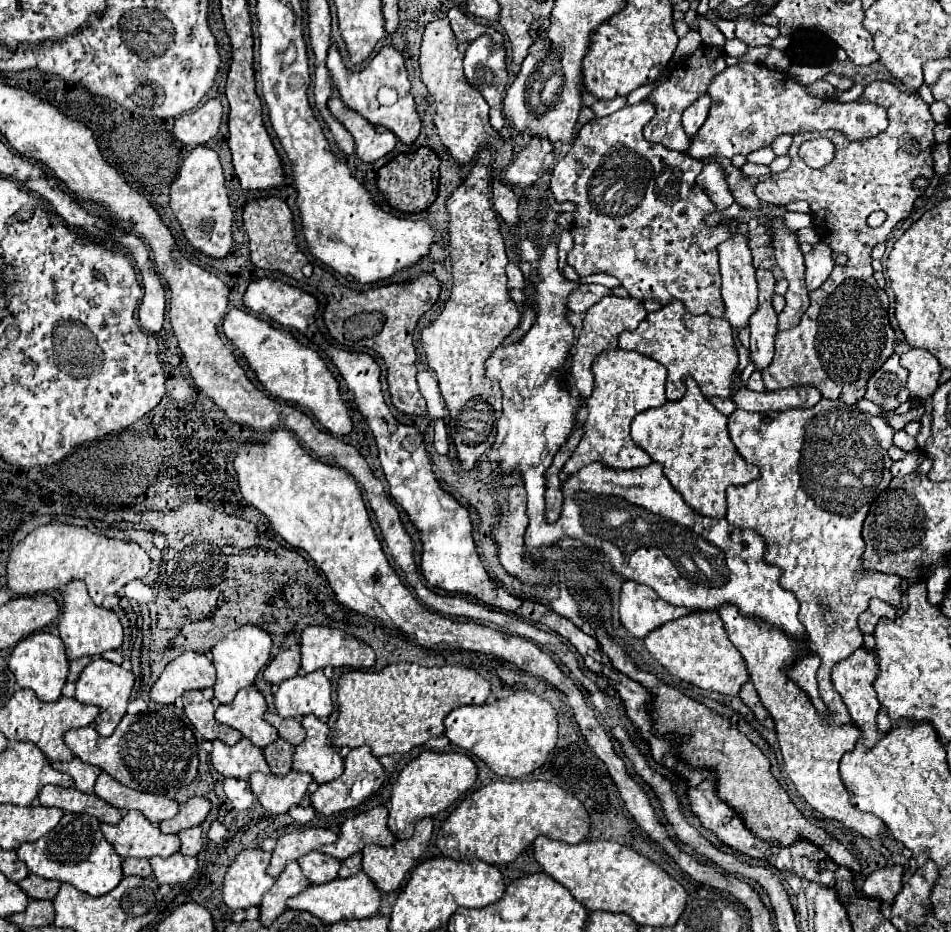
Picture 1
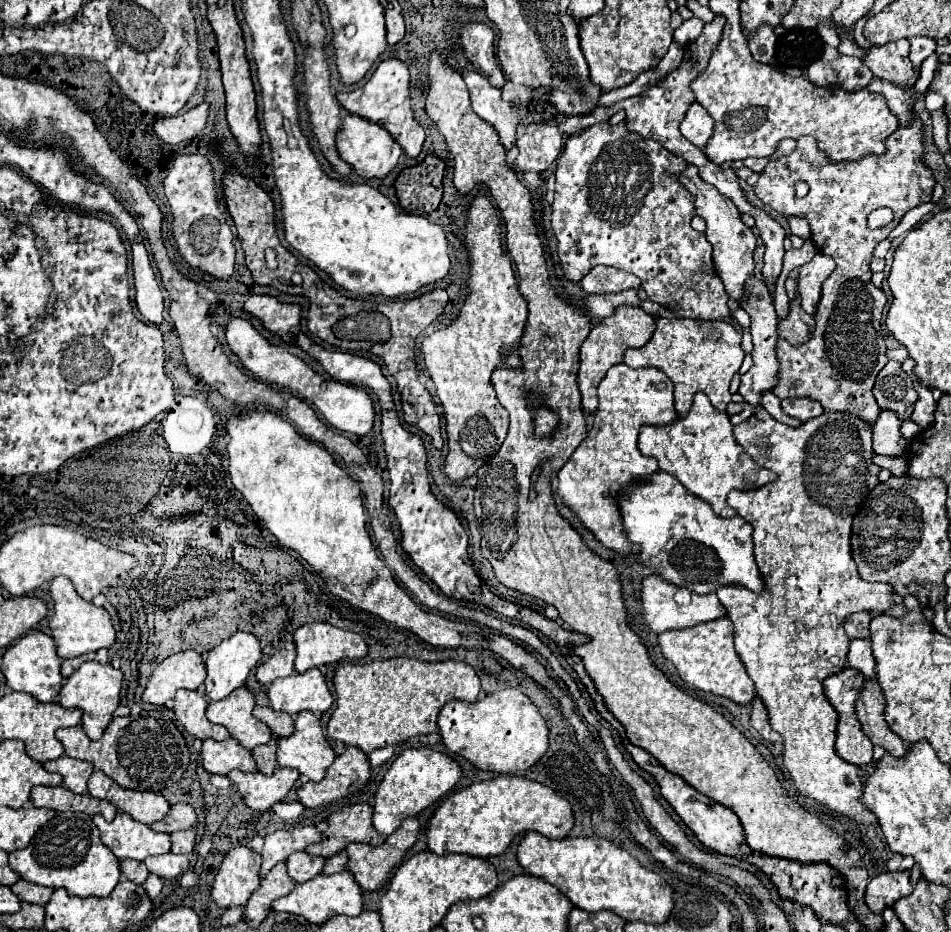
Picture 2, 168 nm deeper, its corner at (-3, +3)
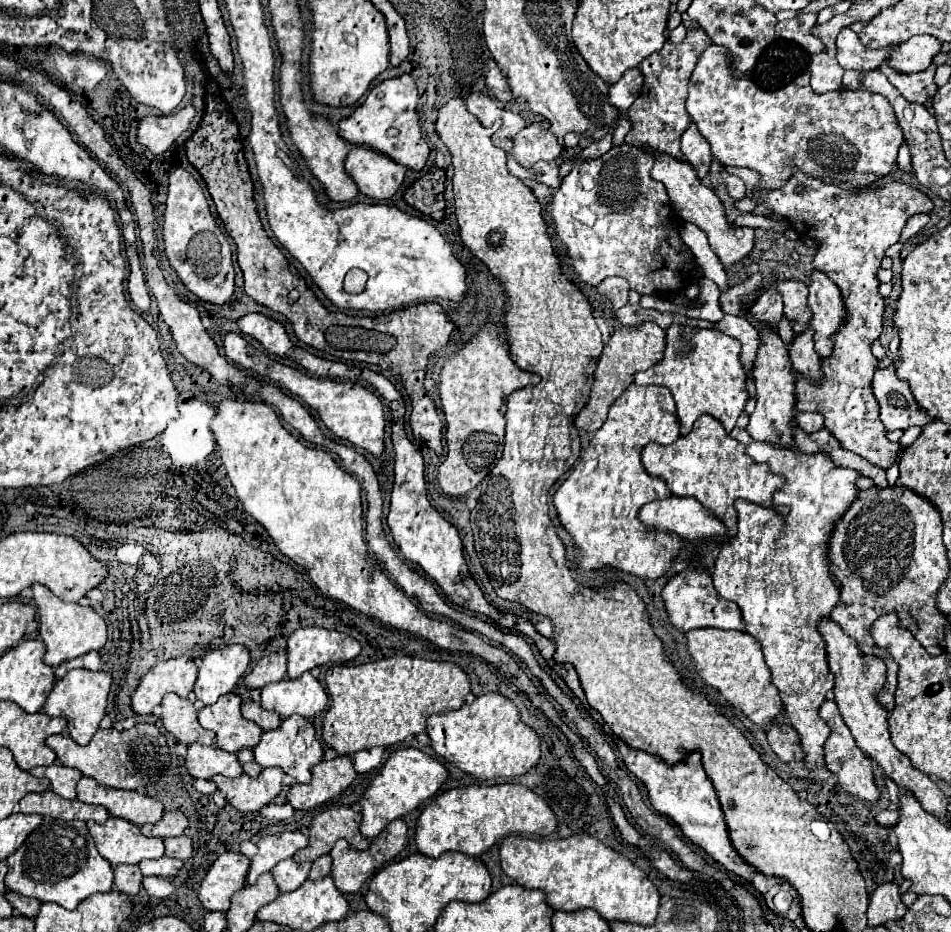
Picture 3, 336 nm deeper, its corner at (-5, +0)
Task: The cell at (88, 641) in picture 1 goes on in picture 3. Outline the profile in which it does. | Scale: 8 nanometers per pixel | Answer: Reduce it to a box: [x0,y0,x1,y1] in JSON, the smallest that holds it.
[32,583,108,667]

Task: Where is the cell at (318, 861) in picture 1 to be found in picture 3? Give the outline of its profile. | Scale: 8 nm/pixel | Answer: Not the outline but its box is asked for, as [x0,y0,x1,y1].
[272,859,312,893]

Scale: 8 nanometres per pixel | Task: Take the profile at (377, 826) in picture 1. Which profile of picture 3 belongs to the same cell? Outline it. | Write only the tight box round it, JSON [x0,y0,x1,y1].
[294,807,370,861]

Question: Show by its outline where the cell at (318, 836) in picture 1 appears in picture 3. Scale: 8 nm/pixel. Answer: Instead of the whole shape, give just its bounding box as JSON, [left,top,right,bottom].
[246,831,308,885]

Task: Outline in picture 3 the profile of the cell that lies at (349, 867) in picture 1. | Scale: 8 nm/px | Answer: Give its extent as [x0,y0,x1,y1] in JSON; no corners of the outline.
[308,855,332,879]

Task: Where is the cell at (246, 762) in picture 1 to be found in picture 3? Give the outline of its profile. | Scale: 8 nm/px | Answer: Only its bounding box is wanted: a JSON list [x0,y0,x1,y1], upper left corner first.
[186,743,242,779]

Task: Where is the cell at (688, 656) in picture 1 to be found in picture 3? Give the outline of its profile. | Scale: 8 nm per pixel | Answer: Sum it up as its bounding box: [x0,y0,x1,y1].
[686,629,782,729]

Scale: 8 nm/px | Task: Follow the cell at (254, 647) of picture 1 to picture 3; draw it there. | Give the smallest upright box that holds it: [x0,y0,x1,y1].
[196,645,250,705]

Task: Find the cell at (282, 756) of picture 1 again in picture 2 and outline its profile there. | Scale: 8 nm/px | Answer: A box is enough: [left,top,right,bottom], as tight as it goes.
[252,736,276,774]

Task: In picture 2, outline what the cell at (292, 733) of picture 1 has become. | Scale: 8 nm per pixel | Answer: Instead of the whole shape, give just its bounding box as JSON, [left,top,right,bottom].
[254,706,294,736]

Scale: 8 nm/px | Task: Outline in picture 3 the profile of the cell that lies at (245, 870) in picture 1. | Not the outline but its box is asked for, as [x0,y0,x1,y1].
[200,851,250,911]

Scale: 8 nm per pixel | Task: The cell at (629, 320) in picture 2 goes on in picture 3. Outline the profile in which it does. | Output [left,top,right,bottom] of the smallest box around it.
[574,321,666,433]

